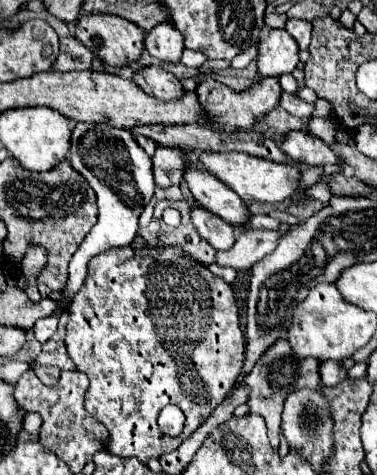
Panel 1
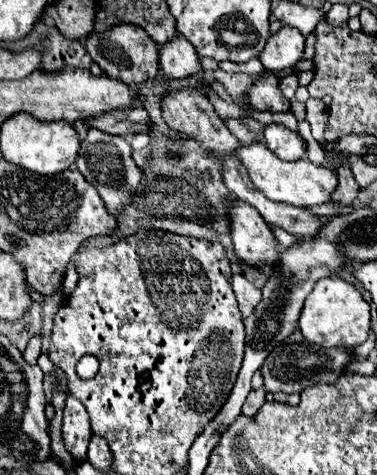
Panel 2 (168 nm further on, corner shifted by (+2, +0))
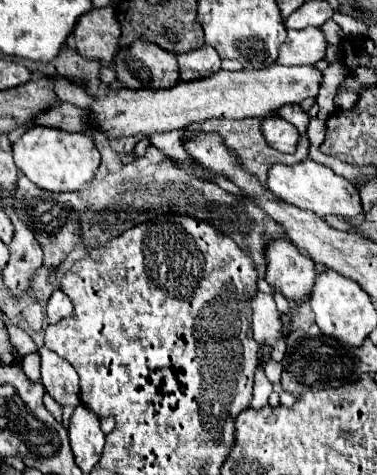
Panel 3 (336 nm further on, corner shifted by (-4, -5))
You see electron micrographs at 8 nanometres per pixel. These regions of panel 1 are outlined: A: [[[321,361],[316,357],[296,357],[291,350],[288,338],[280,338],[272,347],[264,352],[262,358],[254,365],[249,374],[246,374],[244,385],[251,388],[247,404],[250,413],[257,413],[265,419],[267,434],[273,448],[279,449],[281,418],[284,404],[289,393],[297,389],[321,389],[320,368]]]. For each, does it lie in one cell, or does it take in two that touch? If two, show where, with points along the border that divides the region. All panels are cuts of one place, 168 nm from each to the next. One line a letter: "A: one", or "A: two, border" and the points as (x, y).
A: one

